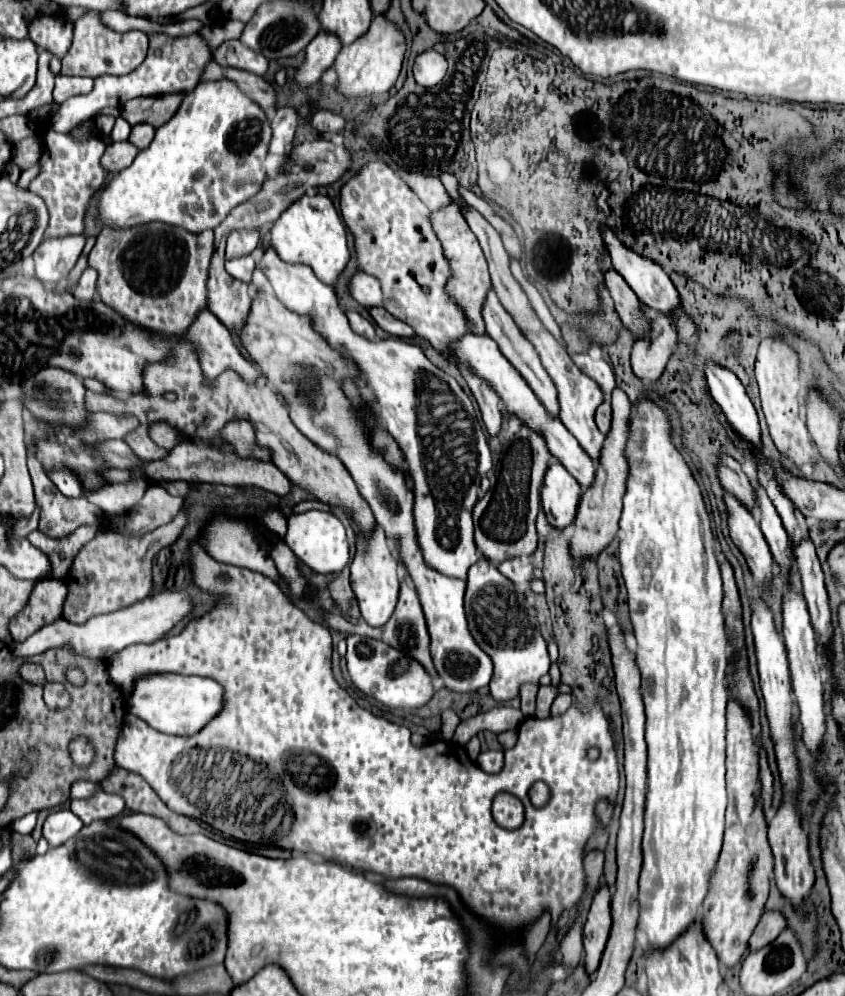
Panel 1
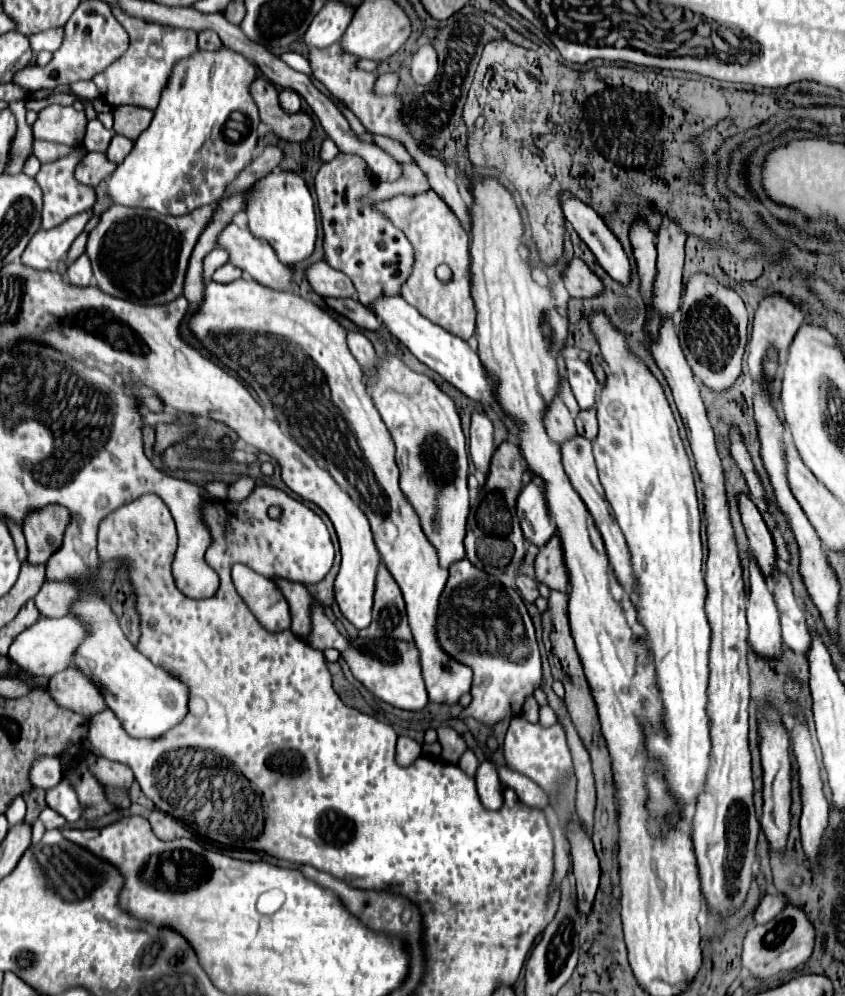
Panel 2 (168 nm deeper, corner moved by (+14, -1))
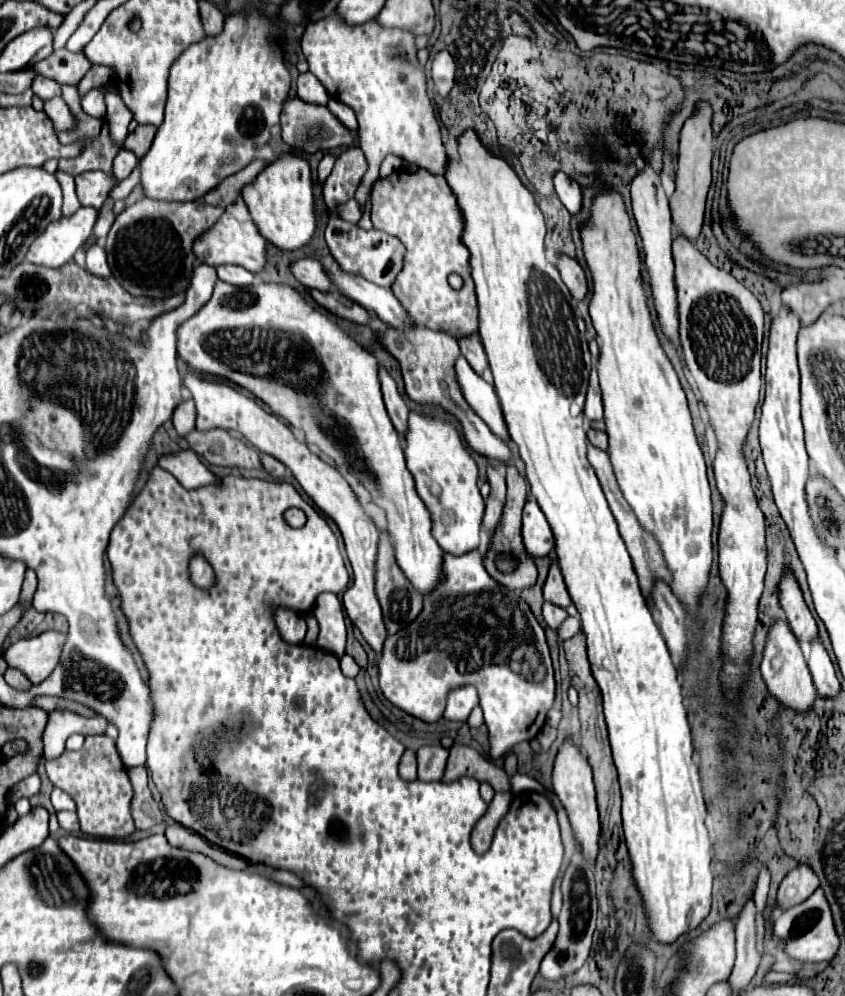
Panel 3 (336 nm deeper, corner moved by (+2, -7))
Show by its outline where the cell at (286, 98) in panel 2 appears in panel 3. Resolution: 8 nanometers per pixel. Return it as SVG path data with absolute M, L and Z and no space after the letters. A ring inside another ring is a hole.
M310 71L300 73L298 77L298 97L308 103L318 103L318 105L326 105L330 99L326 89L320 85L320 81Z

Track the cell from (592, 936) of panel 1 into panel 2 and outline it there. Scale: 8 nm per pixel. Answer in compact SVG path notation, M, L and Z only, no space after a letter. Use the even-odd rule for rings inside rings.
M578 821L570 823L570 845L572 845L572 863L576 875L576 893L578 893L578 911L582 915L592 913L594 895L600 879L600 865L594 853L592 841Z

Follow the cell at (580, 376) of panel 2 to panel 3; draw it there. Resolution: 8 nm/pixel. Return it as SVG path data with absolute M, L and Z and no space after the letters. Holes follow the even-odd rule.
M592 369L592 373L590 373L590 387L588 387L588 395L586 395L584 415L588 421L602 421L602 397L600 397L596 369Z

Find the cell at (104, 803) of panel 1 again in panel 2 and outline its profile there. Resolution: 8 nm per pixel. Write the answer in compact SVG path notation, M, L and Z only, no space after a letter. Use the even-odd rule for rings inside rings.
M62 781L60 787L54 787L52 791L46 791L46 803L54 811L58 811L68 823L78 821L86 811L84 803L78 799L74 787L68 781Z

